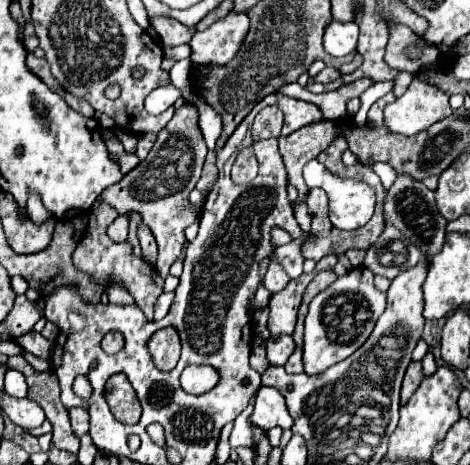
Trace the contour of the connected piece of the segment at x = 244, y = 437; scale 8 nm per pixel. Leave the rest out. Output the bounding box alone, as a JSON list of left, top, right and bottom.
[230,389,258,449]

